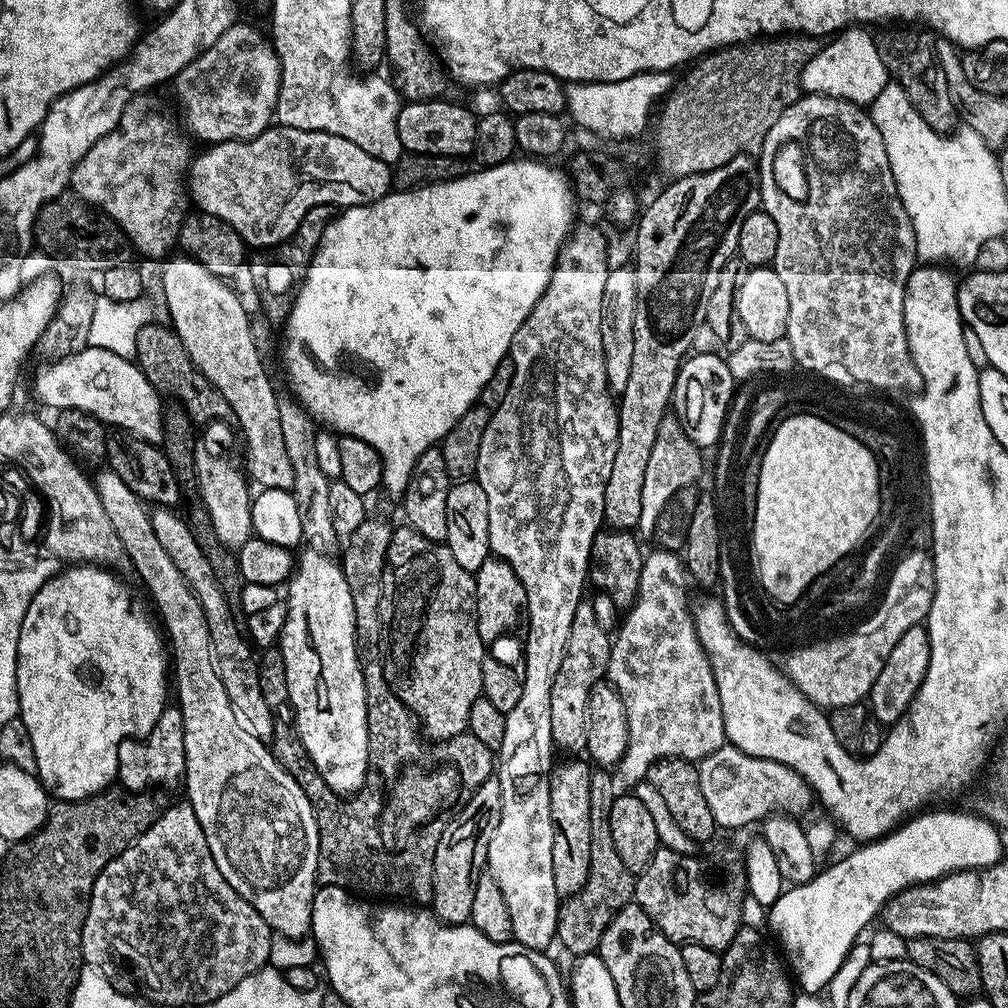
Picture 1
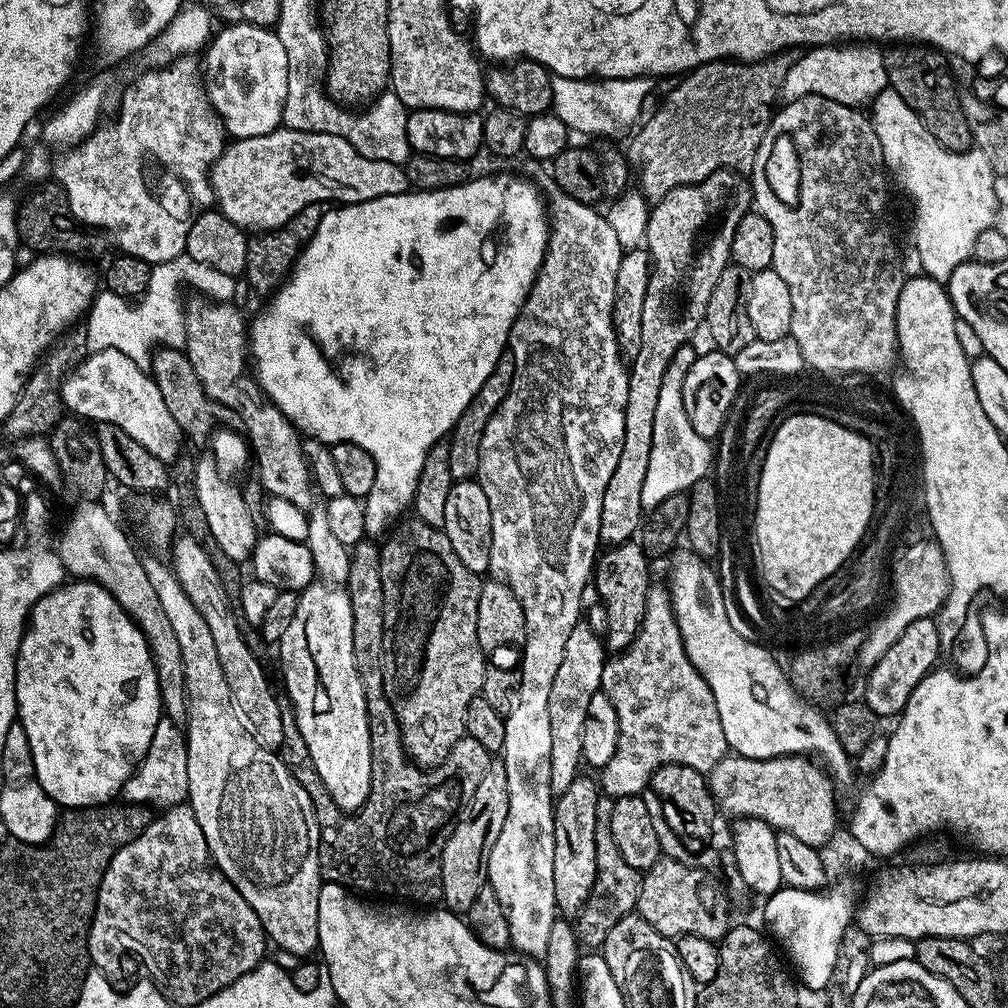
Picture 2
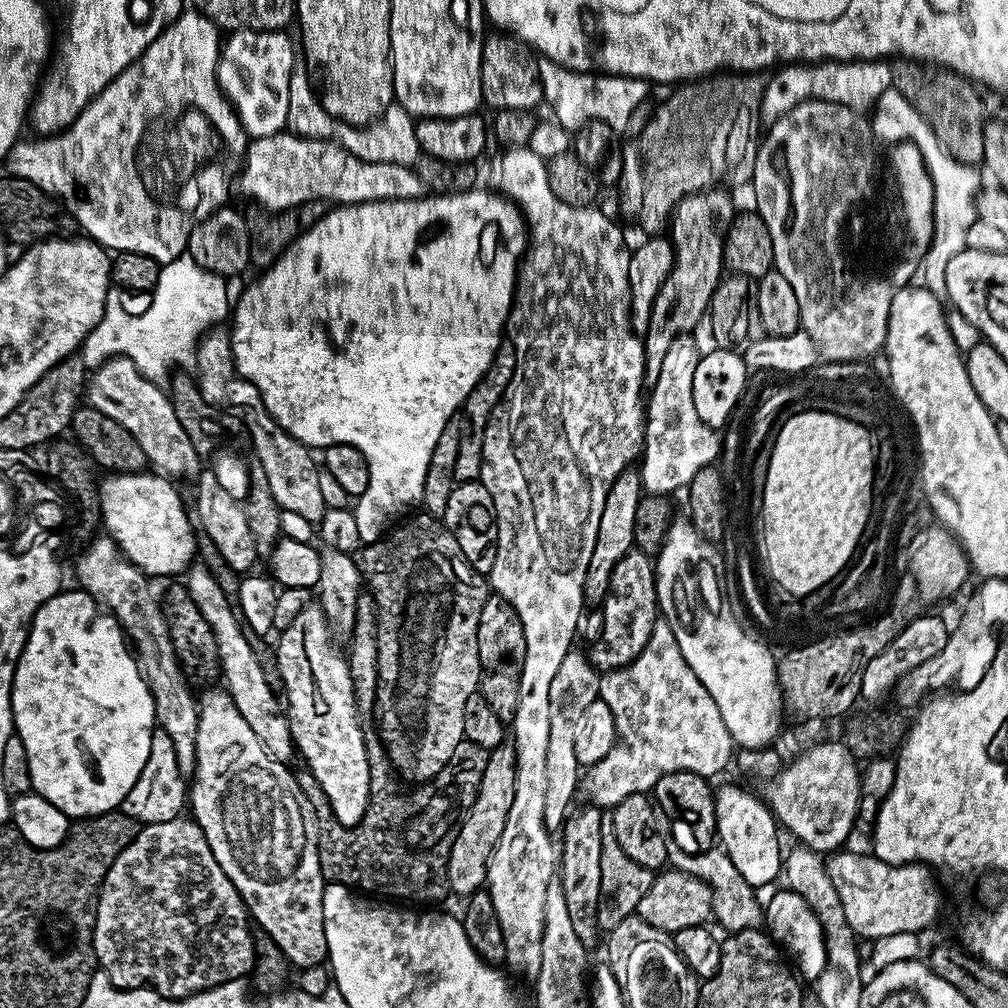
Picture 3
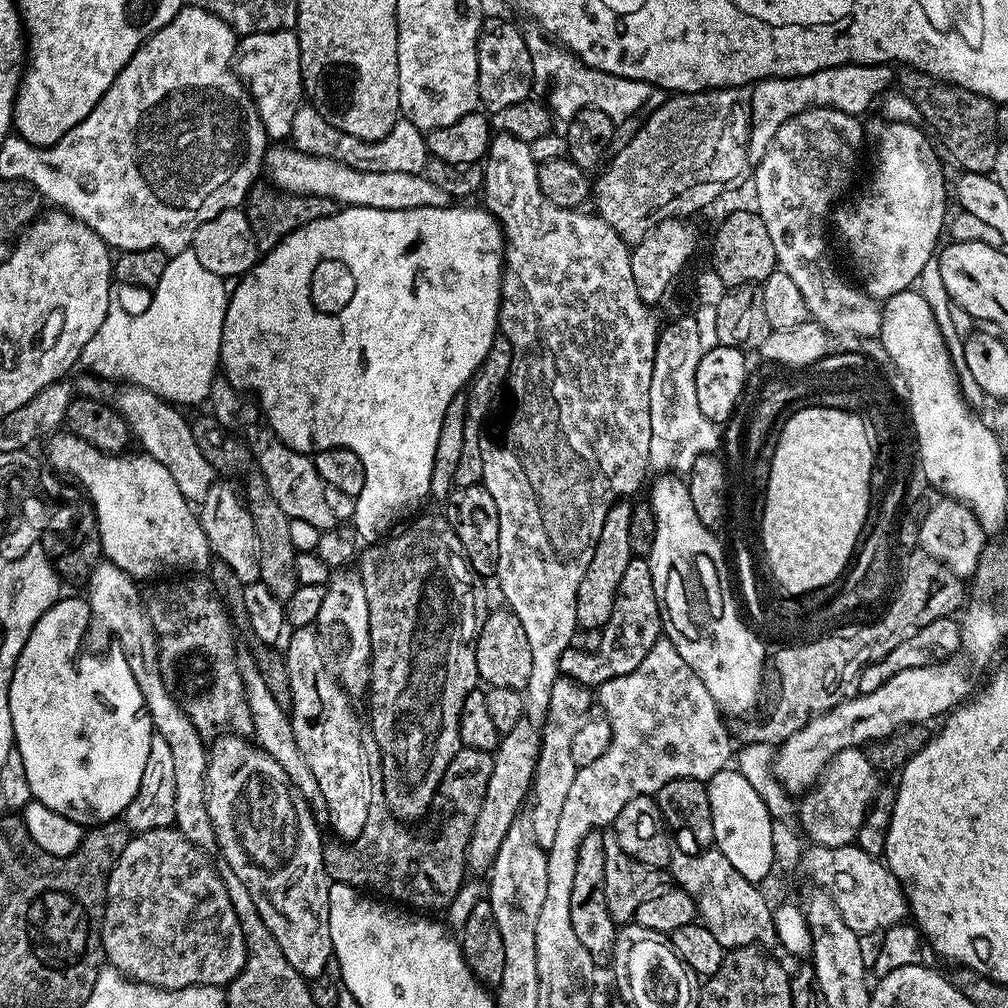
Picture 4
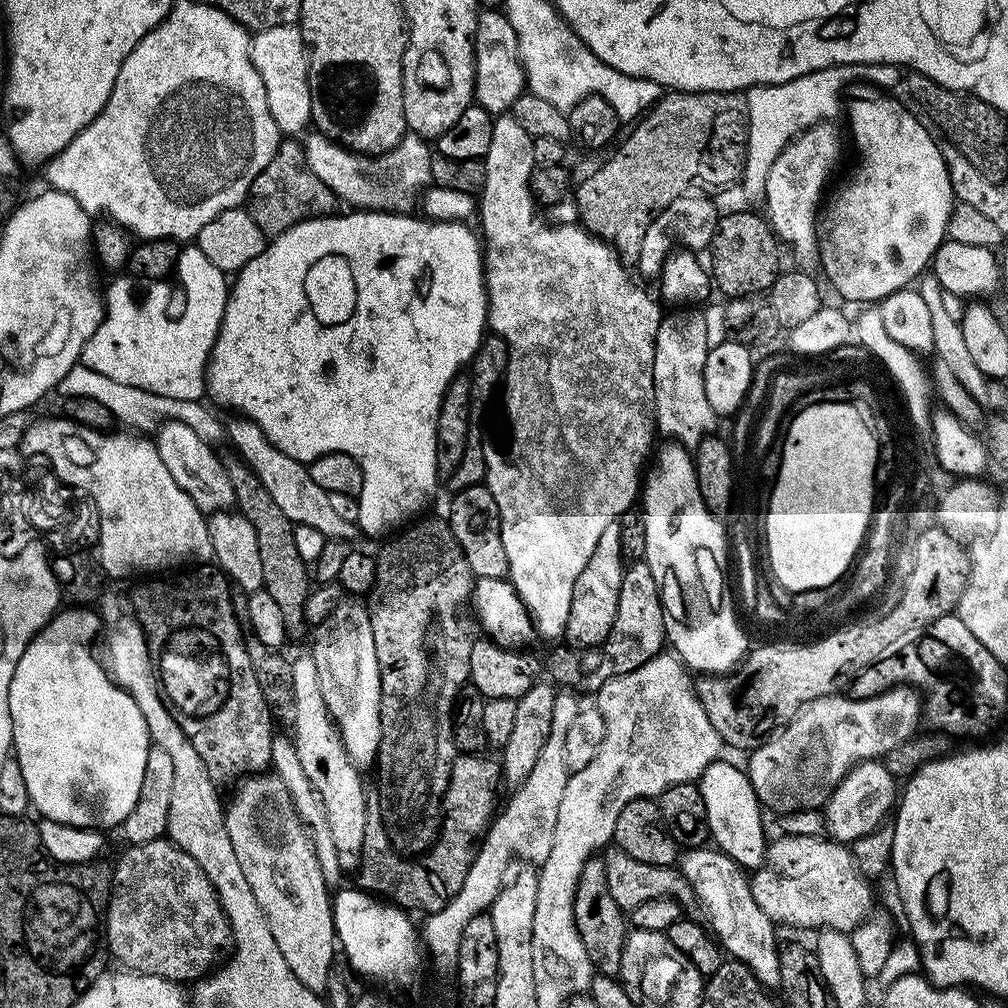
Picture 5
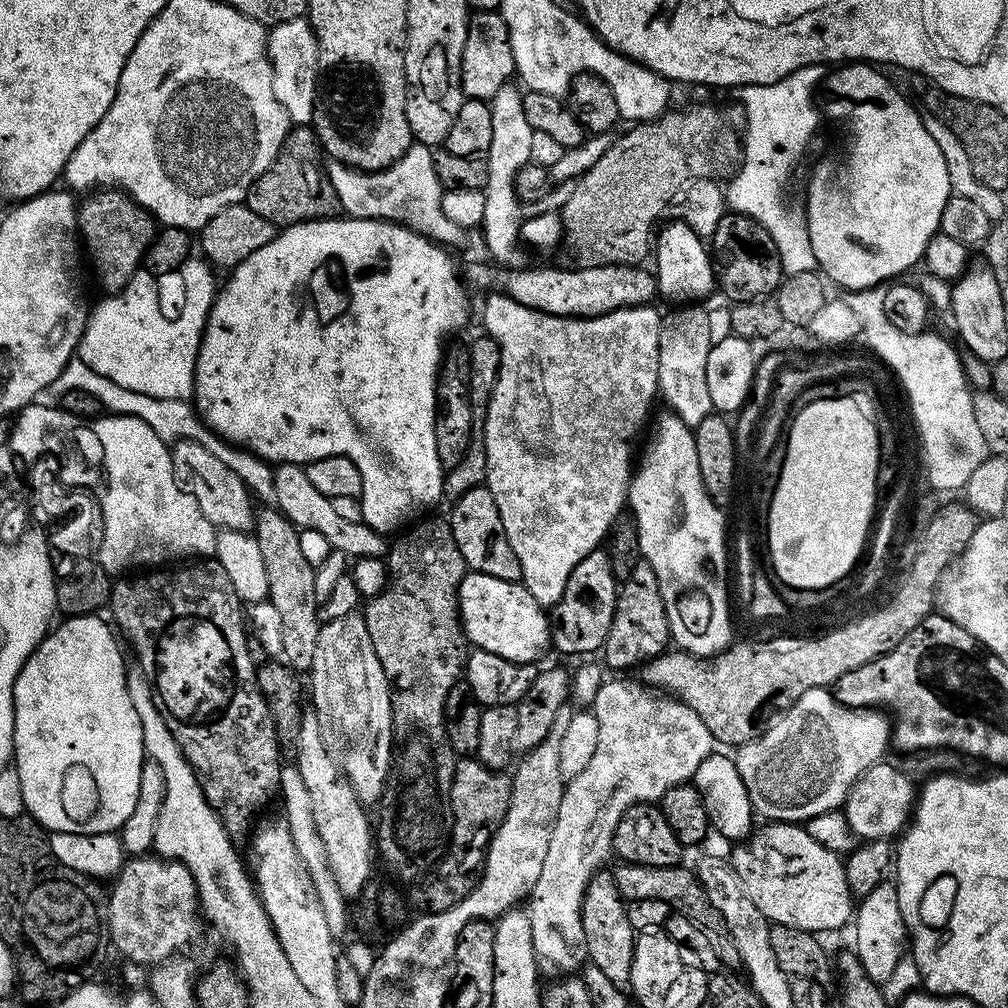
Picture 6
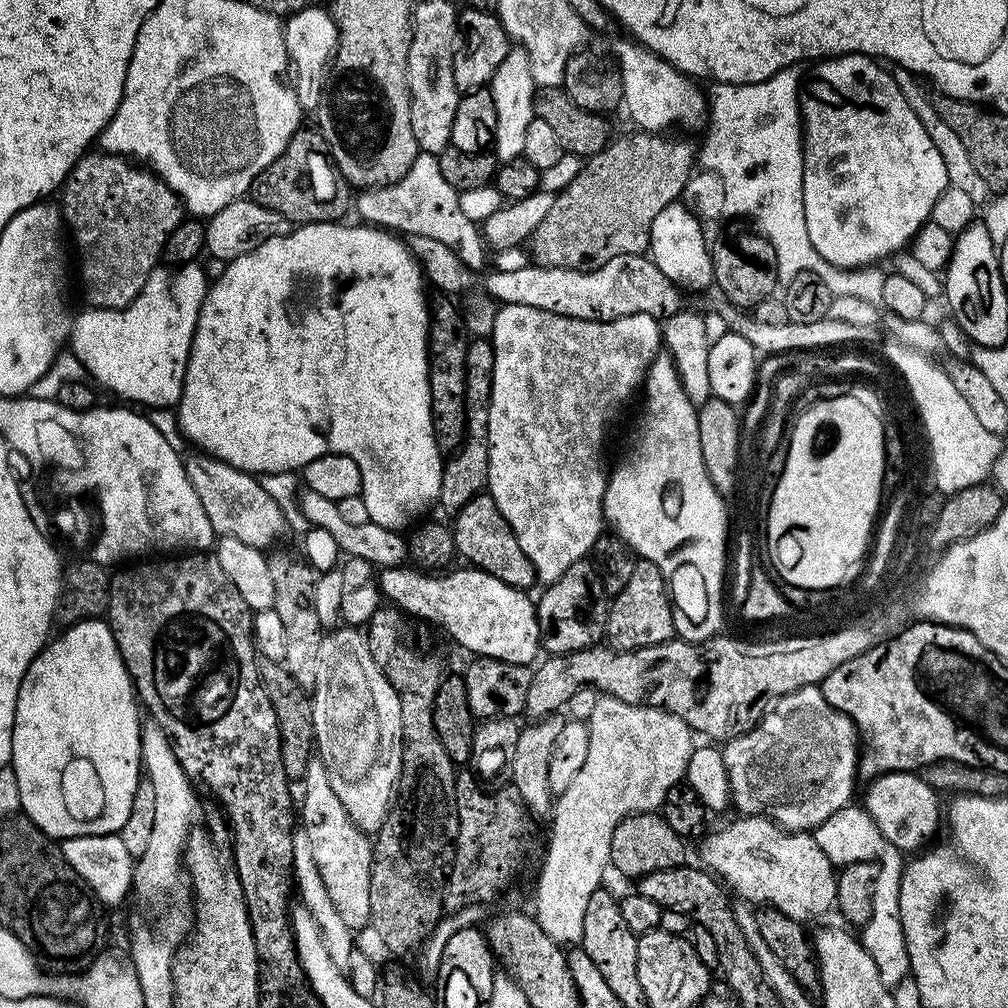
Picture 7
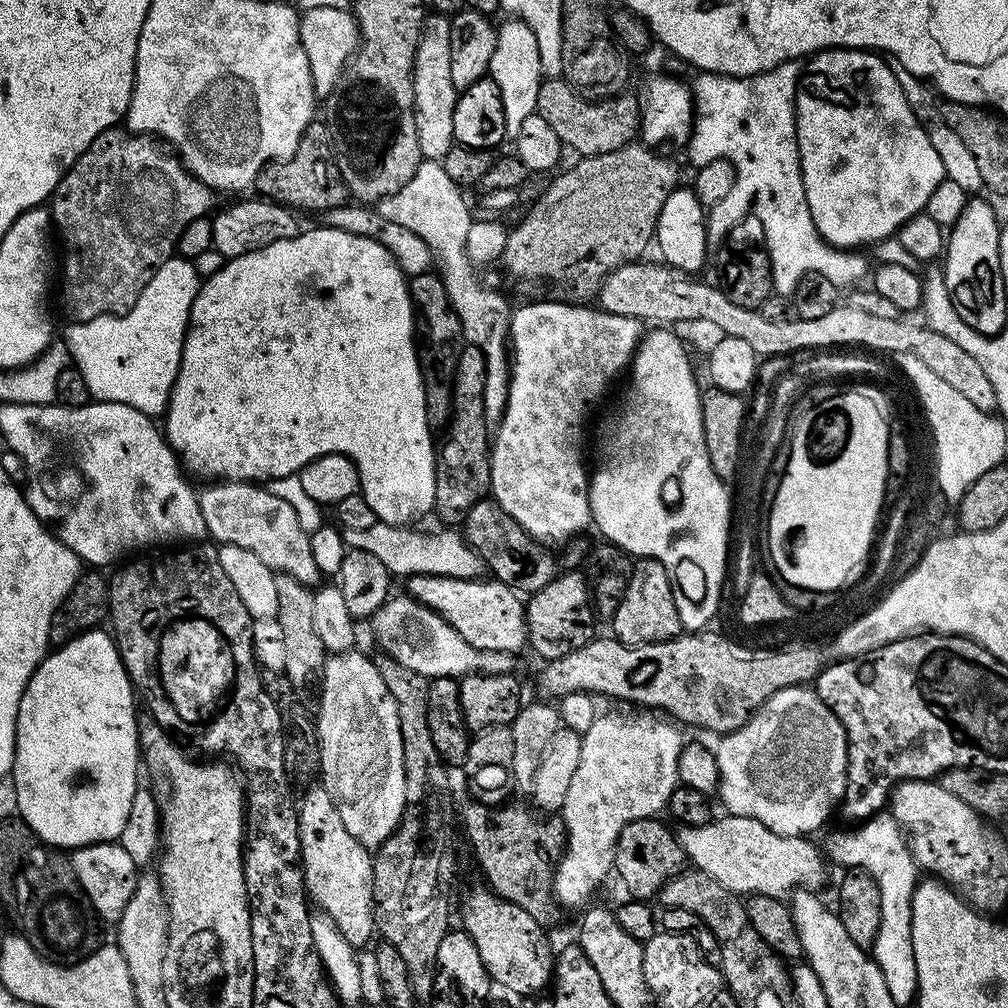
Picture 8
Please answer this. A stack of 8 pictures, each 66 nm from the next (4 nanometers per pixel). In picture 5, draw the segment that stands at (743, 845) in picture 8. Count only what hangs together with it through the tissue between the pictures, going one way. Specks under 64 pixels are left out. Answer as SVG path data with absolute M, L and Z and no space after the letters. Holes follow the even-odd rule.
M781 835L781 840L776 840L767 845L764 853L764 863L751 873L750 883L752 885L752 893L754 900L758 902L758 906L762 906L762 910L766 910L766 914L777 925L789 924L792 928L816 928L815 930L832 929L835 932L852 933L856 927L864 923L873 915L872 912L872 884L873 881L865 876L864 871L856 864L856 858L852 854L851 847L845 846L843 843L837 842L831 838L825 838L823 835L818 836L790 836Z

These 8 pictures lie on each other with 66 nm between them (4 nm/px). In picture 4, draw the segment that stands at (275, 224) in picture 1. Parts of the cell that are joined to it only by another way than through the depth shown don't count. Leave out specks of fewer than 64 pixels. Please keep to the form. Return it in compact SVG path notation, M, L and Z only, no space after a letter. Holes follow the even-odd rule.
M272 146L264 154L263 171L267 179L282 192L297 196L327 196L340 206L357 208L385 208L410 210L411 208L446 208L450 198L446 190L438 190L423 174L405 172L360 172L337 160L325 156L311 156L291 146Z

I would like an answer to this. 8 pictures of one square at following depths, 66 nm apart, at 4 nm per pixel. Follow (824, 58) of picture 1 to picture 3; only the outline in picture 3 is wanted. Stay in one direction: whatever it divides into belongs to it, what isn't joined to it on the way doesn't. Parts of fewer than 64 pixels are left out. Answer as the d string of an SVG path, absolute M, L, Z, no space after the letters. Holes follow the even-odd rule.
M826 60L823 62L797 62L773 71L767 77L760 103L760 118L772 125L794 106L807 100L838 102L855 112L867 113L876 107L878 98L892 87L892 64L884 60Z

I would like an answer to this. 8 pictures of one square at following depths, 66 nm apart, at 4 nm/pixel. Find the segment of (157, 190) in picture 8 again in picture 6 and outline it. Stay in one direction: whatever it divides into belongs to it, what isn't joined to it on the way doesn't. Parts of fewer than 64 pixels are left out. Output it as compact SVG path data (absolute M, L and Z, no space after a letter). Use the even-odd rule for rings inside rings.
M96 190L79 201L78 236L87 263L88 260L92 263L92 272L105 293L122 291L141 271L144 255L157 231L158 224L153 216L119 190Z

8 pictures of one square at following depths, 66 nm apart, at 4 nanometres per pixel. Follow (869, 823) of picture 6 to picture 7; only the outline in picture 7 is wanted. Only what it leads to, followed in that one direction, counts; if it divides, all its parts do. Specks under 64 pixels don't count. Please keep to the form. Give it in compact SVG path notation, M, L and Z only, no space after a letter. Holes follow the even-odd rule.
M886 772L871 781L867 788L868 793L862 804L868 817L878 826L888 843L900 849L901 853L919 853L929 843L927 840L942 828L941 797L935 788L925 782L923 775L916 772Z

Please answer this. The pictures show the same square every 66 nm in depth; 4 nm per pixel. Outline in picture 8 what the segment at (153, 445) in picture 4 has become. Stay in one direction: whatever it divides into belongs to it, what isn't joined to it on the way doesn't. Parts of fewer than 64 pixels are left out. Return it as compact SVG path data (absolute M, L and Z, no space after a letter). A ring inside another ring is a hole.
M221 480L209 483L209 485L209 488L201 487L198 495L202 518L206 522L206 533L217 545L242 546L245 550L251 550L252 553L258 554L258 558L262 558L262 562L266 562L266 566L277 574L293 576L298 578L298 582L309 586L321 583L322 574L318 570L317 563L314 562L314 553L310 550L310 535L306 530L302 530L299 515L289 502L284 502L282 498L272 494L268 487L261 486L256 482Z

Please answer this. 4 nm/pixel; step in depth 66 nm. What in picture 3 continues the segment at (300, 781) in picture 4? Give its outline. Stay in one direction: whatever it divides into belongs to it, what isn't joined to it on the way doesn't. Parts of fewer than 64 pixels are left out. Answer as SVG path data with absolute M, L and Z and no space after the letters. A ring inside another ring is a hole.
M193 563L186 572L186 578L188 578L186 587L190 598L198 606L198 610L202 610L202 616L206 618L214 634L218 668L224 671L223 683L226 685L226 691L232 696L238 714L246 718L250 730L254 730L254 738L258 738L266 754L270 754L275 760L291 761L291 756L294 756L294 745L288 725L288 713L282 707L281 697L273 692L272 687L266 682L262 674L262 666L258 666L258 658L254 658L254 650L250 650L250 645L246 643L226 595L222 594L222 589L215 582L214 575L204 564Z

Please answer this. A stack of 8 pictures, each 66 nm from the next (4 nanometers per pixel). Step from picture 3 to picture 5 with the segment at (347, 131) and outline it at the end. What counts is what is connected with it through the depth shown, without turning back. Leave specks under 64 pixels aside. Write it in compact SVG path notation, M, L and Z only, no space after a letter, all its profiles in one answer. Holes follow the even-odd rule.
M315 130L309 131L303 137L302 143L304 160L308 163L308 169L339 200L356 210L404 212L411 209L408 207L411 206L416 191L418 191L418 196L421 189L432 184L430 162L434 152L429 141L423 136L405 134L402 142L398 142L398 146L394 146L394 150L377 157L352 152L349 148L343 148L339 142L332 140L326 134Z

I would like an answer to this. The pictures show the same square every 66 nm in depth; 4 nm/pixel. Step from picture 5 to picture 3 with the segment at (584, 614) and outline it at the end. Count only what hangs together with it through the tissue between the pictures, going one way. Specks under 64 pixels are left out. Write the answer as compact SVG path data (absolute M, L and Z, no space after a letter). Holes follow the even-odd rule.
M629 466L610 486L606 494L606 506L602 506L602 518L598 522L598 538L594 542L594 554L590 554L590 566L586 570L584 599L589 605L596 606L603 601L610 586L610 574L614 566L634 548L634 517L638 514L638 502L642 495L640 473Z

